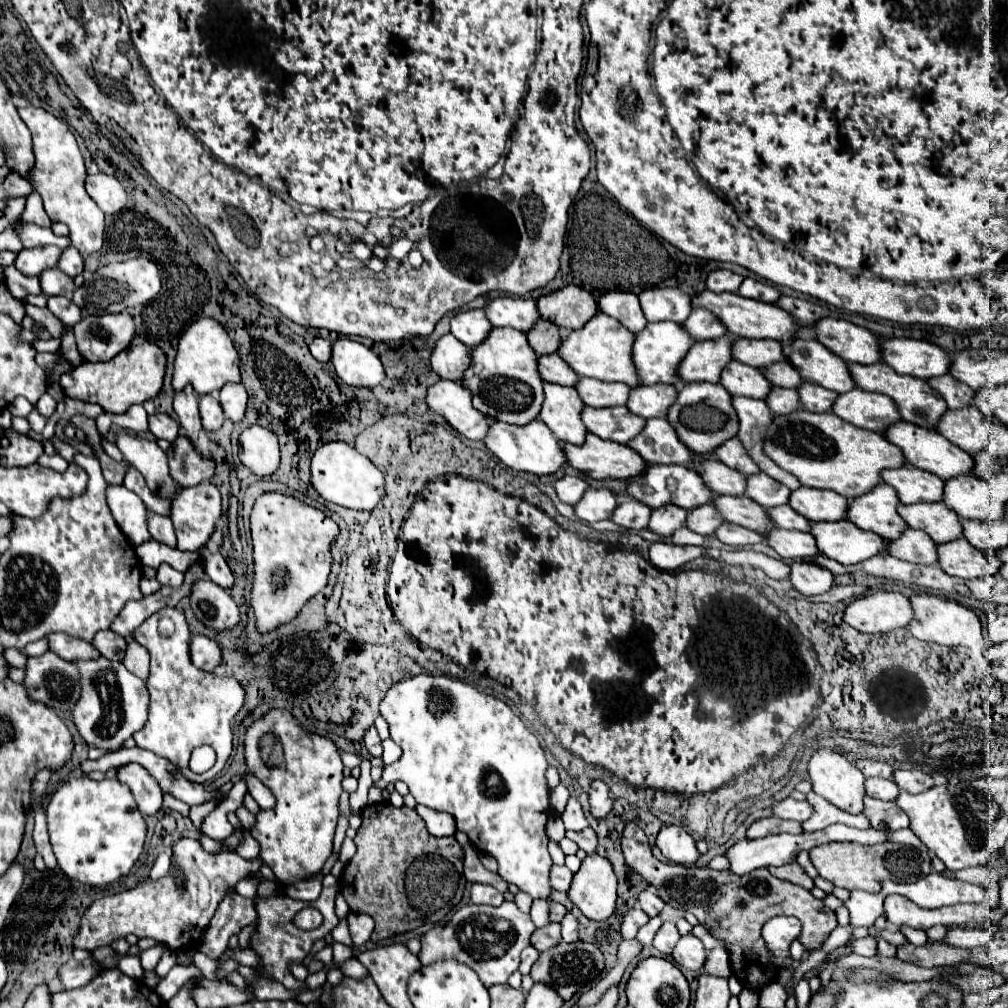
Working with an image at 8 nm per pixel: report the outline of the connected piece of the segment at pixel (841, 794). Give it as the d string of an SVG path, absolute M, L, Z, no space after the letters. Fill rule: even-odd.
M817 750L809 760L809 778L813 790L833 806L849 814L863 812L865 776L841 754Z

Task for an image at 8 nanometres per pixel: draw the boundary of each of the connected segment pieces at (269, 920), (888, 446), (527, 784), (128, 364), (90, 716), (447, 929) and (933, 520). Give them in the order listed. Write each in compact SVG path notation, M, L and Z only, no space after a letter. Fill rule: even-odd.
M324 887L321 891L321 896L314 902L299 902L299 900L293 900L289 896L273 896L271 900L259 900L257 908L259 908L259 928L257 932L251 936L251 948L261 956L261 966L259 966L259 972L263 976L269 976L269 978L275 978L279 980L287 990L305 990L307 984L305 982L299 982L297 978L291 976L287 964L289 962L301 962L305 956L311 954L311 948L317 940L323 940L327 934L331 934L331 930L337 926L339 918L335 914L335 894L338 894L339 887ZM303 908L315 908L321 912L323 916L323 922L319 928L313 928L313 930L301 930L293 924L293 918L297 916L297 912L301 912Z
M799 410L799 412L793 412L791 416L775 416L775 420L771 424L771 432L767 432L765 452L783 470L795 474L803 486L835 490L847 498L857 498L857 496L863 496L865 492L871 492L871 488L881 484L883 470L905 466L905 456L903 456L901 448L891 444L883 434L875 434L871 430L861 430L861 428L841 420L833 412L815 414L815 412Z
M419 674L393 684L381 702L381 716L389 722L391 740L401 746L403 756L385 768L377 786L385 788L389 782L403 780L419 804L451 814L457 822L457 830L467 832L477 850L487 852L497 860L499 876L503 880L515 884L533 900L549 900L549 870L553 864L545 832L551 810L549 784L545 778L549 764L537 738L527 730L521 718L499 698L479 692L467 682L433 674Z
M139 336L131 342L131 348L127 348L127 352L119 352L119 356L107 362L83 362L75 370L63 374L59 384L65 396L69 398L95 402L103 406L105 412L121 414L133 404L143 404L145 400L151 400L161 392L165 368L167 368L165 352L157 344Z
M107 658L75 662L79 664L79 672L83 676L83 696L79 704L71 710L73 722L79 734L85 738L89 746L111 748L117 750L121 744L133 736L133 732L141 730L149 716L149 692L145 682L133 676L121 662L113 662Z
M503 902L501 906L467 904L455 912L447 926L423 934L419 960L423 966L443 960L457 960L475 970L479 980L491 988L495 984L505 984L507 978L517 970L519 956L523 948L531 946L533 932L535 924L531 924L531 916L521 912L515 902Z
M923 502L909 506L901 504L899 514L903 516L903 520L907 520L909 528L927 532L937 544L963 538L961 516L957 516L957 512L947 508L947 504L943 502L935 502L935 504Z

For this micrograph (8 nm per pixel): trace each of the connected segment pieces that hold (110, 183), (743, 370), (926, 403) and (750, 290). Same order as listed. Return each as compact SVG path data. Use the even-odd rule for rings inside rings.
M103 172L87 176L87 194L105 214L117 214L127 204L127 192L115 176Z
M739 360L727 364L727 368L721 372L721 384L727 388L727 392L731 392L731 396L747 396L757 400L765 400L773 388L761 370Z
M885 362L883 364L871 364L871 368L863 368L859 364L849 364L849 370L851 370L851 376L853 376L853 380L859 388L891 396L895 400L895 404L897 404L897 408L899 408L905 422L911 422L911 424L921 426L921 428L935 428L939 424L939 420L945 416L945 412L949 410L945 400L927 382L923 382L919 378L897 374ZM877 388L881 388L881 390L877 390Z
M745 278L743 284L739 286L739 294L745 298L753 298L753 300L763 300L763 302L771 302L775 304L781 298L781 292L765 282L757 282L753 278Z

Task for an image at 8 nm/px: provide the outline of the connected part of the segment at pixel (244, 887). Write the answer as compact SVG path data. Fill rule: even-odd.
M257 876L255 880L241 880L241 882L235 886L235 892L239 892L243 897L251 898L251 896L255 896L255 888L257 888L259 880L261 880L261 876Z

